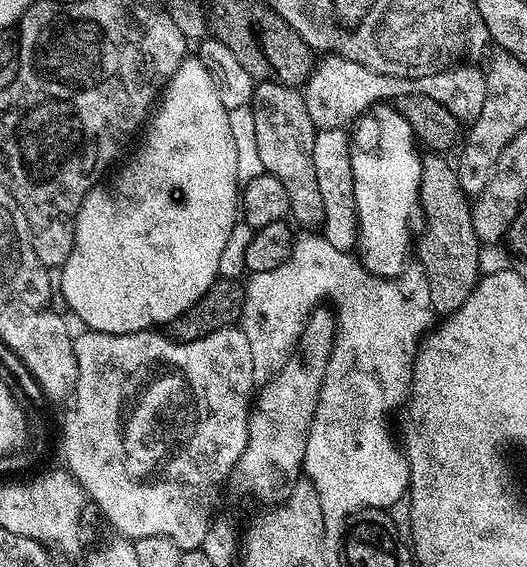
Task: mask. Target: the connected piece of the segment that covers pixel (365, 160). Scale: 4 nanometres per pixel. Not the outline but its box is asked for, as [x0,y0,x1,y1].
[350,106,424,278]

